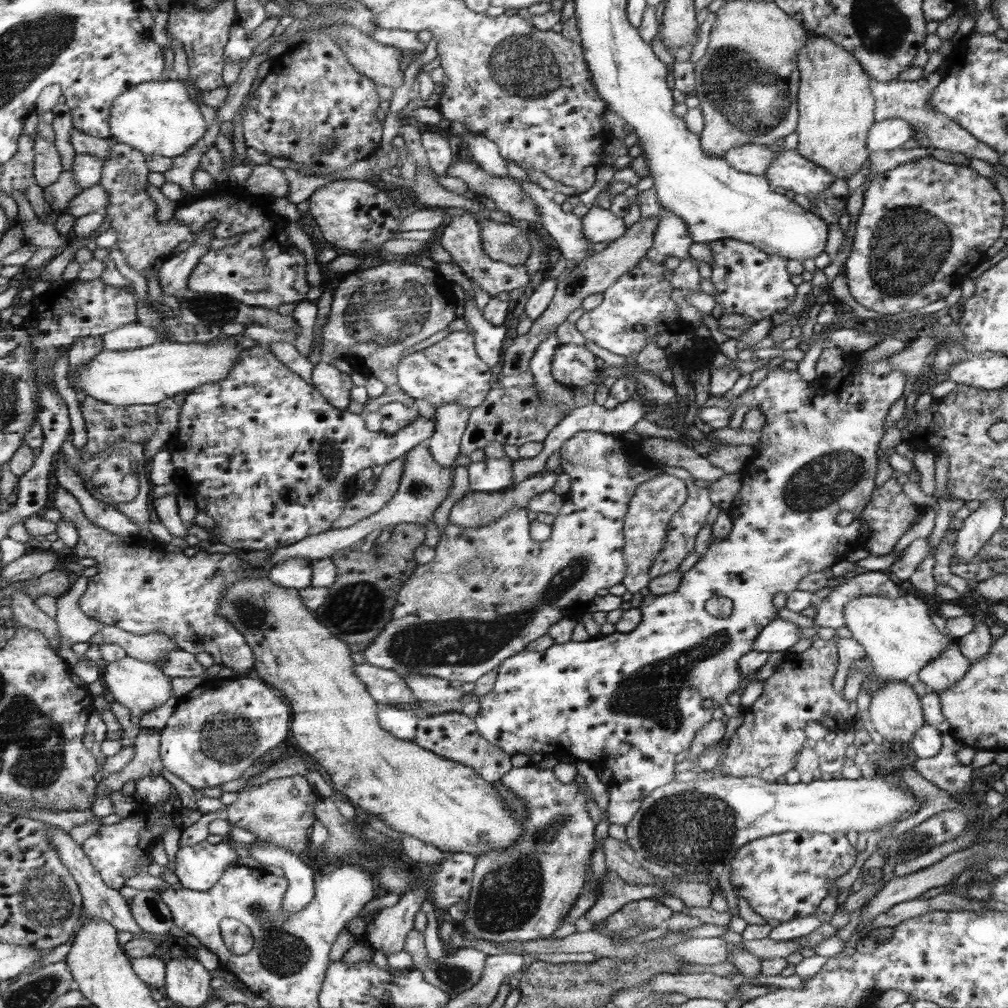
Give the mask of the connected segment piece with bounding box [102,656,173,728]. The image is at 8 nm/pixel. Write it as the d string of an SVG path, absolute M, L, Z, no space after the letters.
M126 656L120 661L104 663L102 676L114 700L129 708L130 719L137 728L141 727L145 712L159 708L173 697L172 679L154 663Z

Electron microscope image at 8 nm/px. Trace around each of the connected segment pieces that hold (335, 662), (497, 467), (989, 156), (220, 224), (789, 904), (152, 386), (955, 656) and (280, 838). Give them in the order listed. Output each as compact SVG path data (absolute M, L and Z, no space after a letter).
M269 576L244 577L226 586L220 597L219 604L218 614L222 614L222 617L232 623L234 627L242 630L242 634L246 634L246 643L250 642L249 646L254 646L253 654L258 654L258 673L253 675L268 683L269 686L274 686L274 689L282 690L282 694L289 700L293 709L292 741L296 751L304 755L313 764L316 764L325 774L328 783L335 788L334 790L344 794L349 802L356 807L360 815L375 815L376 818L382 820L393 830L415 836L426 844L431 844L443 850L447 855L465 852L473 854L478 858L481 854L489 853L490 851L501 851L506 847L515 845L517 838L523 831L523 823L518 818L510 816L510 812L504 808L504 803L500 800L496 788L492 784L488 784L486 779L482 778L481 774L478 774L478 771L461 763L442 758L441 755L436 755L412 742L402 741L381 726L380 718L377 714L376 700L369 694L368 688L362 682L362 679L358 678L357 674L354 674L354 662L350 658L349 645L344 640L337 638L324 623L318 622L314 612L306 606L306 602L303 601L298 589L283 587L274 582Z
M510 457L474 461L468 465L469 484L472 491L493 493L511 486L514 481L513 461Z
M938 71L924 75L916 81L902 81L899 79L890 82L878 82L871 78L871 90L876 99L876 122L882 122L889 118L901 118L910 125L914 126L928 136L930 147L934 149L950 150L958 152L958 155L964 155L968 159L980 159L992 166L1000 165L1000 154L986 144L979 142L970 135L968 131L963 130L957 122L951 118L935 112L929 106L929 98L935 86L940 84L942 76Z
M204 191L203 195L197 199L186 199L183 201L173 216L174 221L185 223L189 226L192 234L201 232L207 224L215 221L216 226L211 228L213 236L216 238L232 238L237 234L241 234L238 242L232 245L226 245L217 250L210 249L196 264L196 270L189 276L187 288L201 293L224 293L239 300L242 304L251 307L264 307L270 310L278 310L280 306L286 304L296 304L306 300L310 284L306 280L306 258L304 254L288 240L286 234L286 222L284 218L276 216L272 210L268 210L266 206L258 204L256 198L234 198L226 196L226 198L218 198L216 194L210 196L209 191Z
M788 831L750 841L731 860L730 880L736 896L744 898L764 920L788 922L792 918L814 915L820 902L828 895L828 880L835 880L852 868L856 855L846 833L814 833Z
M164 339L144 348L121 351L103 348L88 364L79 369L69 368L68 380L72 388L81 388L86 397L114 406L157 405L180 392L192 393L199 386L226 378L239 357L237 341L213 339L184 344Z
M958 644L948 645L944 653L926 665L916 679L926 684L928 691L942 693L964 678L968 669L970 662L962 655Z
M293 775L269 780L265 784L246 785L238 791L235 802L224 810L224 818L238 828L256 834L261 842L272 841L278 846L301 853L311 843L310 831L316 822L315 804L318 793L306 777Z

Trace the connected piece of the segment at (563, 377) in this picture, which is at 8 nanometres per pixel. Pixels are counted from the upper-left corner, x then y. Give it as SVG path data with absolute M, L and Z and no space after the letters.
M561 344L551 362L554 380L572 390L592 384L599 371L596 356L579 344Z

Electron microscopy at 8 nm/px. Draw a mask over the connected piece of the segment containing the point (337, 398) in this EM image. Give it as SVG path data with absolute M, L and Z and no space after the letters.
M321 360L314 365L311 383L333 403L335 408L348 408L351 401L350 389L354 386L351 375Z

